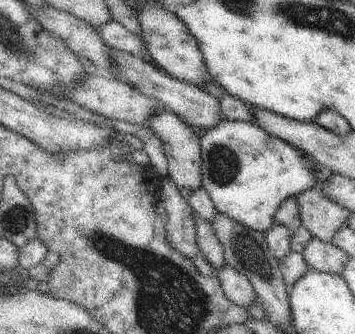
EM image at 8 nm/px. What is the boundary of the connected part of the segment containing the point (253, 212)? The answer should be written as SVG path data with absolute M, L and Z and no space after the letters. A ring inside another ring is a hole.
M222 121L200 138L200 147L202 187L220 213L226 213L246 229L270 230L284 201L300 197L318 183L318 163L289 143L268 135L254 122Z

